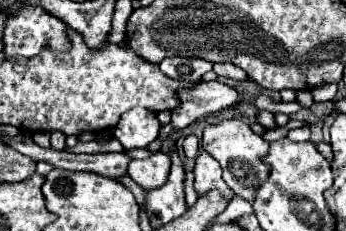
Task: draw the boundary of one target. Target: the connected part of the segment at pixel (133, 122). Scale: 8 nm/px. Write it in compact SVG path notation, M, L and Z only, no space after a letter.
M137 106L125 112L113 129L113 135L119 139L123 149L149 147L159 137L159 121L155 112Z

